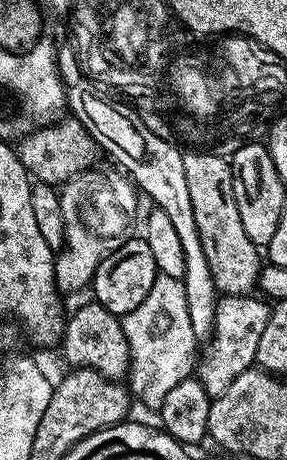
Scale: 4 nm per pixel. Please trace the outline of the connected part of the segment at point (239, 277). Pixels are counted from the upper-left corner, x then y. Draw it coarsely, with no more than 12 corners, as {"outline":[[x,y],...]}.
{"outline":[[182,152],[195,227],[218,294],[258,288],[263,257],[247,239],[233,166]]}

